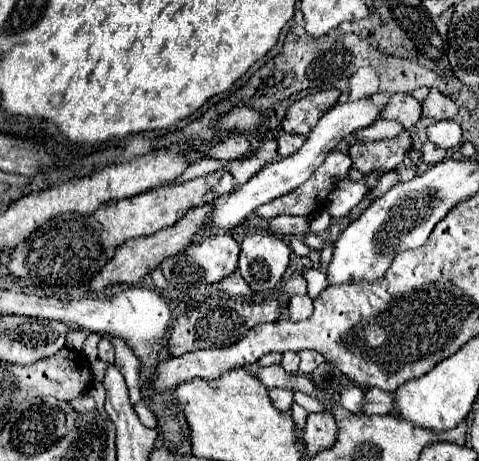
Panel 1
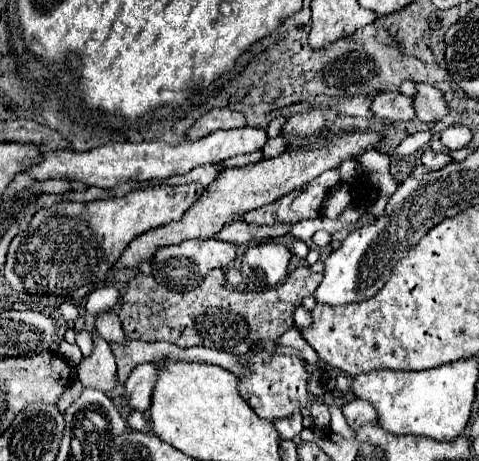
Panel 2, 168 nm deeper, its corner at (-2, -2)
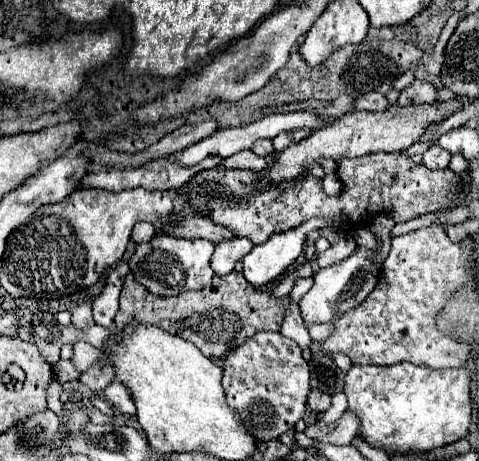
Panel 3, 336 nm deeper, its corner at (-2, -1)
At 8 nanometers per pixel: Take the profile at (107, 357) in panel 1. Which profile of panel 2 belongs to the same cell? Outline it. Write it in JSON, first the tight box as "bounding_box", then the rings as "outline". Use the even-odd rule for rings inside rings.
{"bounding_box":[78,338,116,392],"outline":[[[104,338],[94,340],[94,352],[78,366],[78,380],[84,386],[110,392],[116,388],[116,360]]]}

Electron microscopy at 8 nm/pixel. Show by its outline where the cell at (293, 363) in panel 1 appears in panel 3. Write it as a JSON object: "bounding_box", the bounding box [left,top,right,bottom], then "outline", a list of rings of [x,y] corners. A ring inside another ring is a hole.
{"bounding_box":[222,331,310,441],"outline":[[[260,331],[254,337],[250,337],[244,345],[232,349],[232,353],[224,357],[222,369],[224,369],[222,387],[226,391],[226,401],[232,409],[236,409],[242,415],[242,423],[258,441],[278,439],[278,435],[286,433],[288,429],[294,427],[298,419],[302,419],[306,411],[306,397],[310,393],[308,363],[302,359],[302,349],[292,339],[286,339],[280,333]]]}

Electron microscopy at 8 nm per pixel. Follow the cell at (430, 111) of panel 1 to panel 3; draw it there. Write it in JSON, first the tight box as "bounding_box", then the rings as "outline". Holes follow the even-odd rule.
{"bounding_box":[398,81,436,107],"outline":[[[412,81],[406,89],[402,89],[398,105],[410,107],[410,105],[422,105],[422,103],[436,103],[436,87],[428,81]]]}

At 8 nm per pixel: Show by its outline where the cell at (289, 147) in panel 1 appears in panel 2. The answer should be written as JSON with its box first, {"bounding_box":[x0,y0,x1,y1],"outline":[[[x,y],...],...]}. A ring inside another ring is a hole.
{"bounding_box":[262,136,286,158],"outline":[[[276,136],[276,138],[272,138],[272,140],[268,140],[268,142],[264,144],[262,156],[264,156],[264,158],[276,158],[276,156],[280,156],[284,150],[286,150],[284,138],[282,138],[282,136]]]}

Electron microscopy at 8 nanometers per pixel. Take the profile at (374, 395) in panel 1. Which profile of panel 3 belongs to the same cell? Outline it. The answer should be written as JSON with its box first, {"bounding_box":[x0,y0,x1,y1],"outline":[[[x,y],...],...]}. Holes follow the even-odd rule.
{"bounding_box":[306,411,360,445],"outline":[[[346,411],[334,425],[318,425],[318,423],[308,425],[306,435],[332,445],[350,445],[352,439],[358,435],[358,429],[360,419],[354,413]]]}

